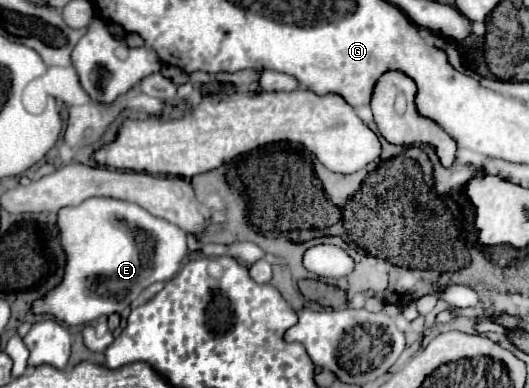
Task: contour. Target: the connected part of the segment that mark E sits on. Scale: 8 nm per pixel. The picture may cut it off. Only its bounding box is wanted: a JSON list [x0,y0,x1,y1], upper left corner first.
[34,197,188,325]

